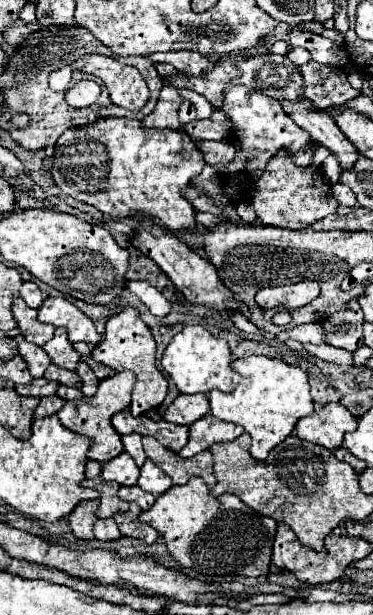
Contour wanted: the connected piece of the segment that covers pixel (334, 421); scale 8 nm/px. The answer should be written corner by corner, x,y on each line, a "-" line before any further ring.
326,403
308,415
306,419
298,421
296,435
310,443
318,443
326,449
336,449
342,445
346,433
356,429
356,417
340,403

